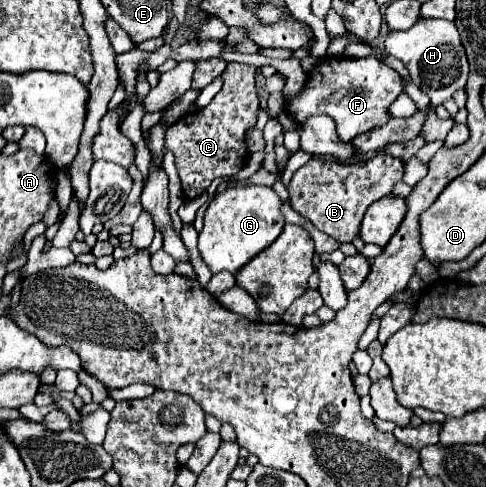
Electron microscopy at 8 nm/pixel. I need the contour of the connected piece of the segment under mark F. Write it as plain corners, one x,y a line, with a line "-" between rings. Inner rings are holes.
324,56
310,72
302,90
284,102
288,116
300,126
312,114
328,114
336,122
336,132
344,142
384,126
390,116
390,106
402,92
400,74
378,58
336,58

